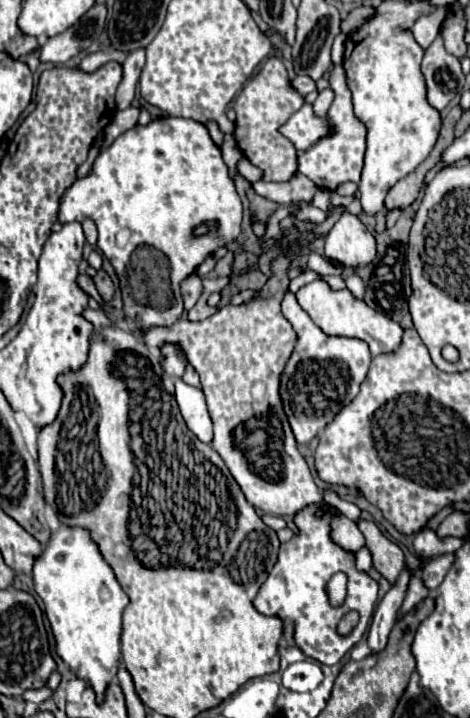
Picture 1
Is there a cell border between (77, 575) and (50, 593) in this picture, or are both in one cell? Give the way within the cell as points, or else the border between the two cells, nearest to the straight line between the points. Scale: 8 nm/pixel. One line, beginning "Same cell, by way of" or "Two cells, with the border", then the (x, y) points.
Same cell, by way of (61, 585)

